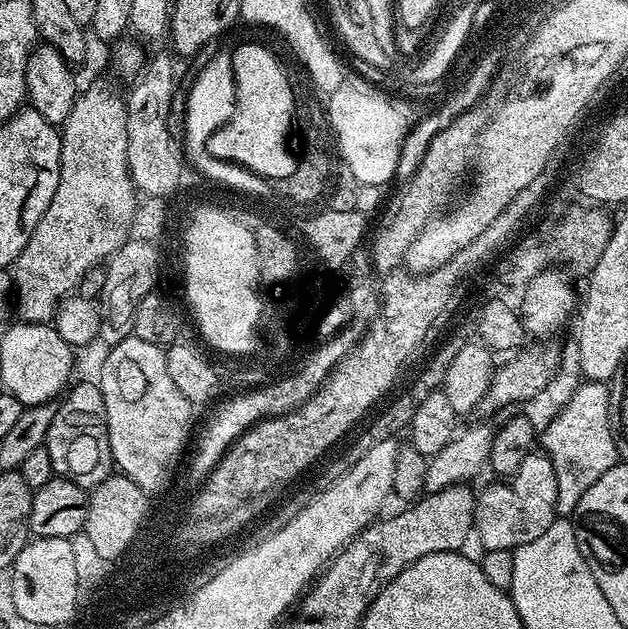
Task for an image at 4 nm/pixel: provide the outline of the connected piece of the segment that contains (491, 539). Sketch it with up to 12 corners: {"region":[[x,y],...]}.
{"region":[[533,453],[532,494],[492,486],[479,495],[474,534],[513,551],[556,521],[556,477]]}

